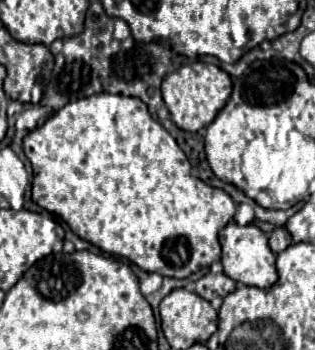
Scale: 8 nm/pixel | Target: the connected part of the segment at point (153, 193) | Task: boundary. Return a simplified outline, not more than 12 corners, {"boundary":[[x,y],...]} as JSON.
{"boundary":[[139,98],[23,138],[33,202],[145,272],[221,258],[237,204]]}

